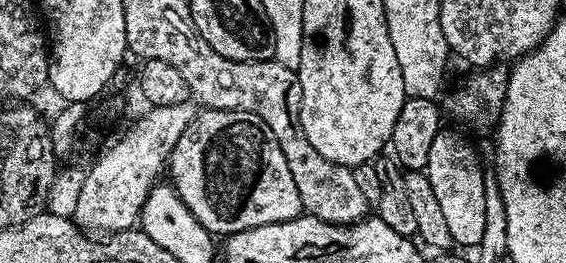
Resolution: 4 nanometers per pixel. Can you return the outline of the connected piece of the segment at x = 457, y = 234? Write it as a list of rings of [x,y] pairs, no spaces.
[[[441,128],[437,136],[433,136],[425,173],[429,176],[429,184],[433,184],[433,193],[437,195],[439,207],[449,227],[449,236],[456,247],[478,247],[485,233],[484,169],[484,163],[479,163],[478,152],[461,135]]]

